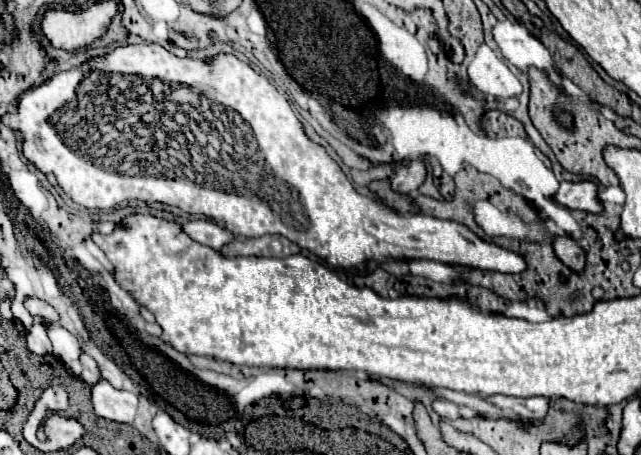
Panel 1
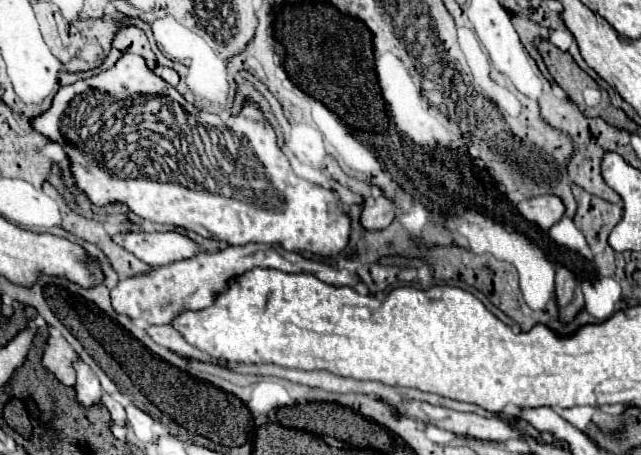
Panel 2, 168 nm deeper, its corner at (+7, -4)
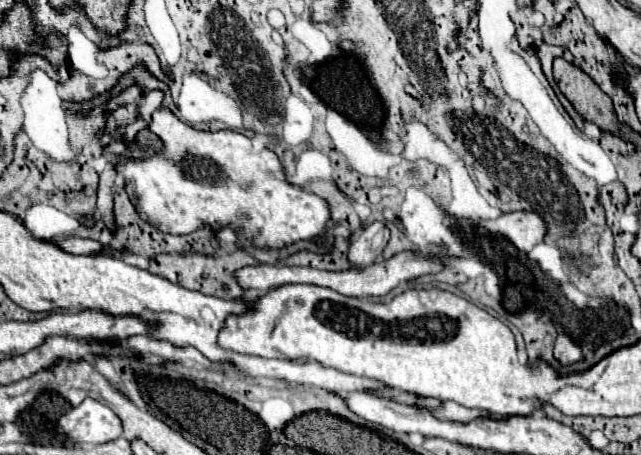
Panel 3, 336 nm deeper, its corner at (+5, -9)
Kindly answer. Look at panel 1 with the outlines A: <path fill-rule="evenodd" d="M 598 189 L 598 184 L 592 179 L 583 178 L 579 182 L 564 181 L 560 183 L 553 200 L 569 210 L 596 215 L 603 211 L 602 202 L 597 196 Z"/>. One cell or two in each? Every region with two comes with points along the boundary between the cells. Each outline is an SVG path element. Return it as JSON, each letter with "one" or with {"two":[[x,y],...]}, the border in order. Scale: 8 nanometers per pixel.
{"A":"one"}

